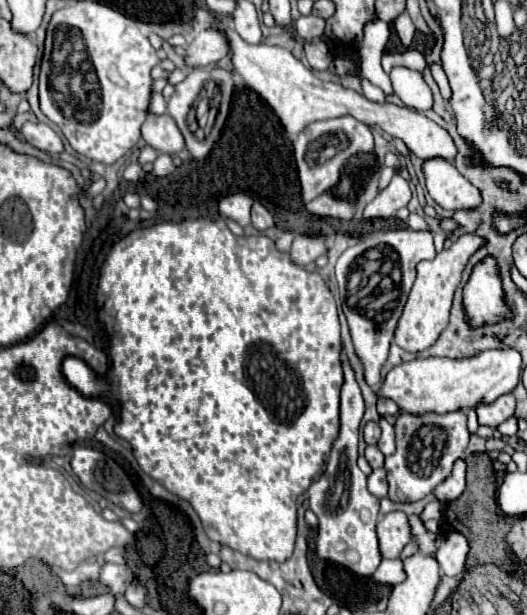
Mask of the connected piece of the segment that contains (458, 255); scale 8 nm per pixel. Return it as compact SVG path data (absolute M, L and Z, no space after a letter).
M462 235L456 243L452 243L450 249L440 251L432 261L420 261L418 263L418 275L416 281L412 285L412 291L408 295L408 301L404 305L402 317L398 321L396 327L396 335L394 341L410 351L410 353L418 353L428 349L430 345L434 345L434 341L438 339L438 335L446 329L448 325L448 315L450 315L450 307L452 307L452 297L454 291L460 283L464 265L468 261L468 257L482 245L482 239L476 235Z

